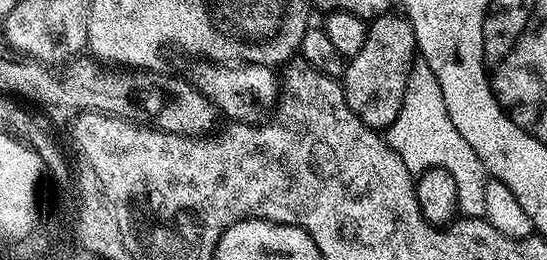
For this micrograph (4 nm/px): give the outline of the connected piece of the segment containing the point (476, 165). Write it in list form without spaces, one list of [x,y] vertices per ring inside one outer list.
[[[417,62],[411,67],[405,98],[401,102],[401,114],[397,114],[391,127],[386,129],[385,139],[412,174],[422,174],[431,168],[449,170],[453,174],[453,182],[457,182],[462,215],[467,218],[485,217],[488,174],[483,169],[481,158],[473,154],[473,146],[469,146],[469,142],[457,134],[457,126],[453,126],[449,118],[449,110],[445,110],[441,86],[427,64]]]

